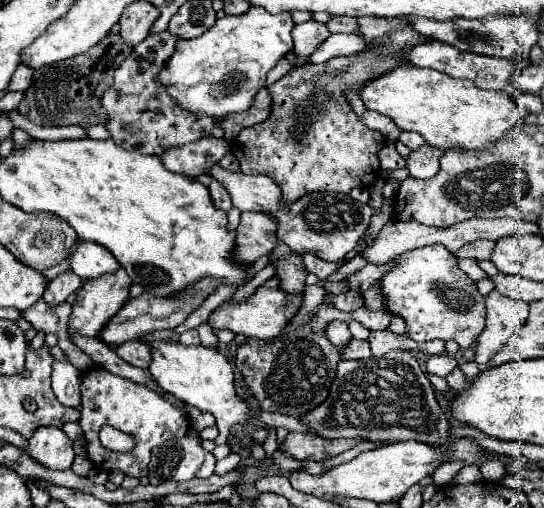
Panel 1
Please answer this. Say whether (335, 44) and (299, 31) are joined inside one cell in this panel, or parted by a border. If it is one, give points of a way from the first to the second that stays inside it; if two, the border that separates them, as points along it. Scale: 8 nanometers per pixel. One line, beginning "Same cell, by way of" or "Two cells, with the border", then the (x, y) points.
Two cells, with the border (306, 64), (305, 58), (309, 58), (316, 50), (316, 47), (333, 34)

